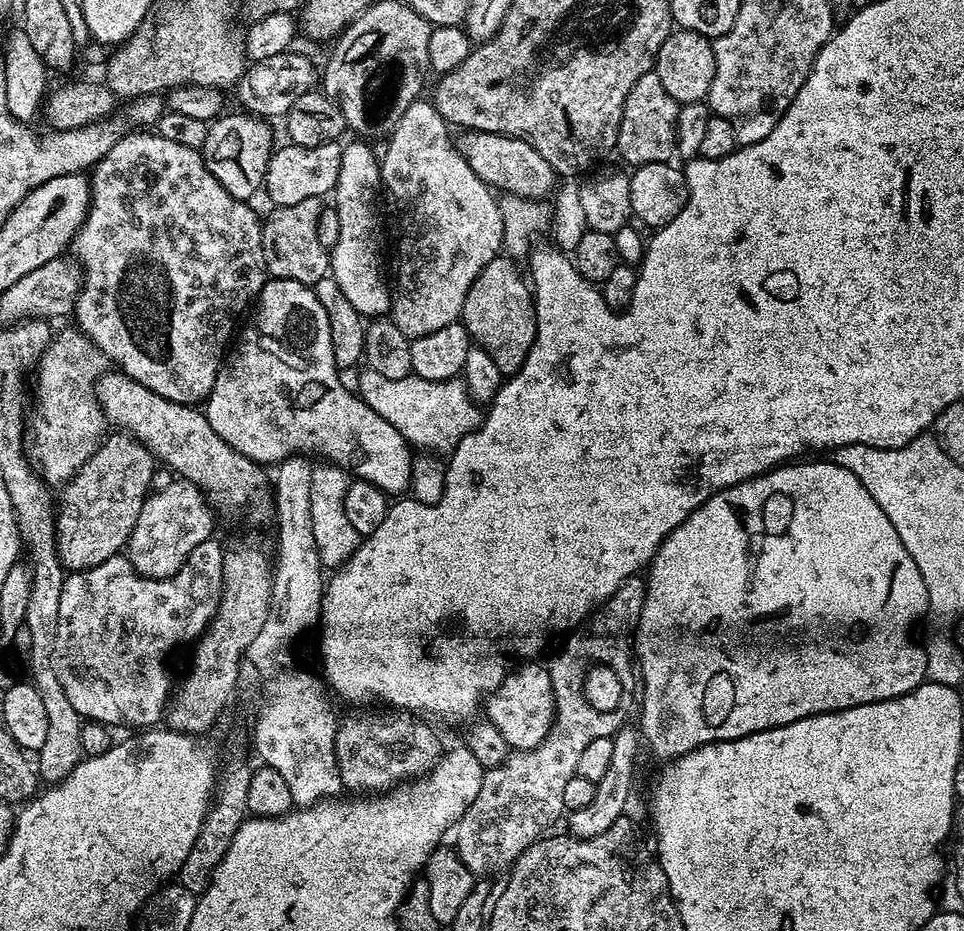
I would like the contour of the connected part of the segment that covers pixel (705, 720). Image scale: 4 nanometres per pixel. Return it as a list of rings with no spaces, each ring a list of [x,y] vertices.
[[[831,459],[828,460],[816,460],[813,464],[788,462],[779,468],[773,468],[771,472],[764,472],[760,476],[754,477],[753,480],[743,480],[741,484],[735,484],[732,488],[723,488],[721,492],[714,493],[701,508],[690,513],[662,541],[660,549],[652,558],[652,563],[647,565],[646,573],[648,572],[648,576],[646,575],[644,605],[642,606],[641,616],[634,627],[634,633],[636,633],[636,652],[634,651],[634,656],[638,661],[638,676],[642,681],[642,692],[644,688],[644,724],[642,723],[642,732],[646,737],[646,744],[652,747],[653,754],[661,756],[664,762],[671,762],[678,756],[684,756],[687,752],[692,752],[695,748],[701,748],[703,744],[716,744],[719,740],[737,740],[767,728],[793,724],[794,721],[804,720],[808,716],[840,712],[843,708],[853,708],[859,704],[873,704],[883,700],[893,700],[899,696],[905,696],[907,692],[912,692],[918,685],[925,683],[928,658],[923,647],[915,648],[912,645],[912,640],[908,637],[908,631],[911,630],[912,623],[920,615],[925,615],[928,612],[926,582],[922,582],[922,574],[918,574],[918,566],[914,566],[914,558],[910,558],[910,550],[906,550],[906,546],[902,546],[902,538],[898,538],[898,530],[894,526],[894,522],[890,522],[890,518],[886,518],[882,506],[878,506],[878,502],[874,502],[870,490],[866,490],[866,486],[862,486],[862,482],[853,472],[846,470]]]

